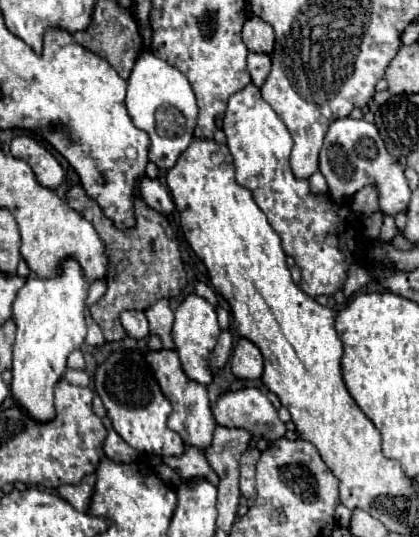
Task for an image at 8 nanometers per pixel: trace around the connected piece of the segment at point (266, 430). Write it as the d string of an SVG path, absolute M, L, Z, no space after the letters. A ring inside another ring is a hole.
M243 388L223 394L213 406L215 422L227 428L245 428L253 436L275 442L285 434L285 424L265 394L257 388Z

